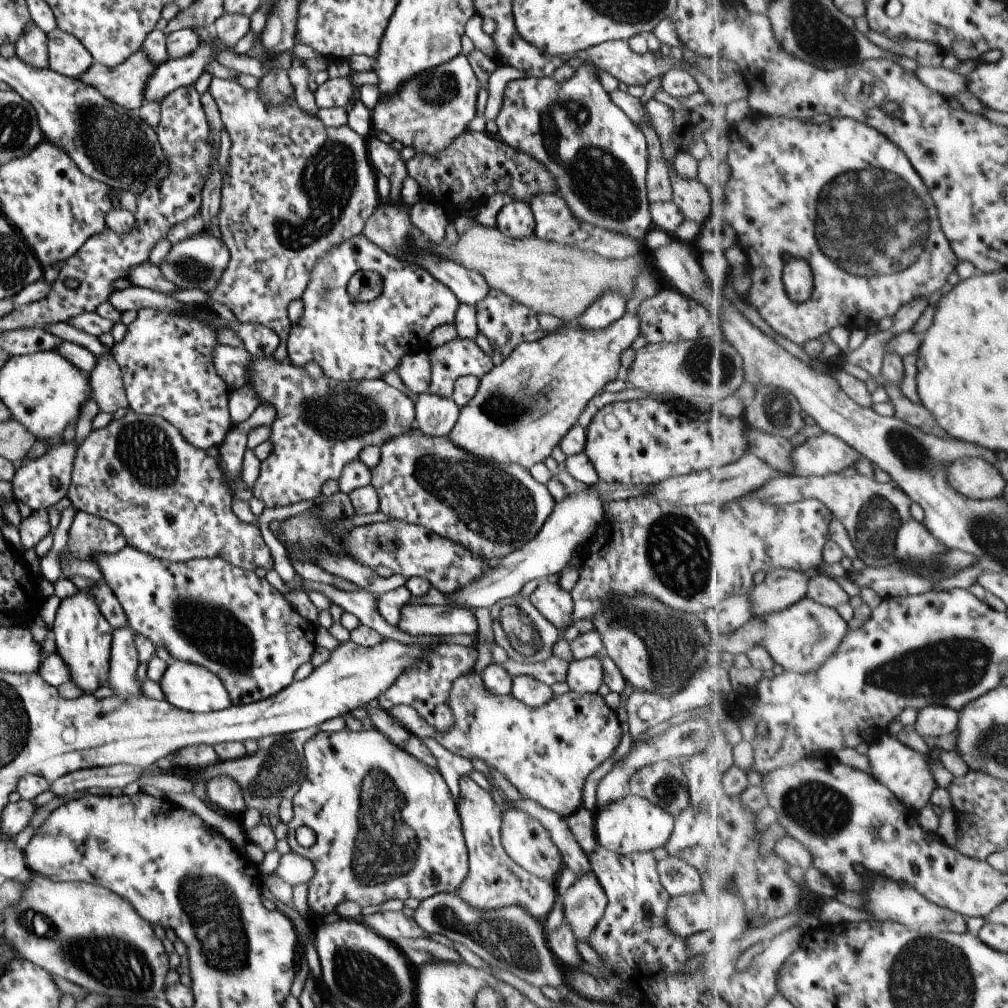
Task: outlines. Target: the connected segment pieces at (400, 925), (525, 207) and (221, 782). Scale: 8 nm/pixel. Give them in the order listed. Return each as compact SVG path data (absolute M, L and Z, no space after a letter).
M402 911L362 916L360 922L388 941L398 938L429 938L428 933L420 928L413 918L406 918Z
M507 199L498 214L496 228L509 238L522 239L531 236L535 228L535 219L528 202Z
M220 776L206 782L206 795L212 805L222 810L225 816L241 819L246 811L239 785L232 778Z

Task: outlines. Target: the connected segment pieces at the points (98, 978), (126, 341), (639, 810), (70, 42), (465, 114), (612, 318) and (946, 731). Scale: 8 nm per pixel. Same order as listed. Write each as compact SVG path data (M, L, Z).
M30 873L23 900L5 911L2 925L5 927L6 941L16 950L16 956L88 990L108 992L112 986L132 990L148 998L158 996L158 992L165 990L170 968L169 956L162 941L154 936L150 923L140 916L128 900L108 888L85 881L60 883Z
M152 308L143 309L138 312L138 317L132 324L127 326L125 338L120 343L115 343L111 350L111 356L116 360L120 371L122 372L124 391L127 397L128 409L140 415L158 415L163 417L165 421L170 422L176 427L182 437L195 448L208 451L209 448L220 447L222 442L227 438L228 432L234 426L229 416L229 397L231 390L222 381L222 378L215 372L215 367L212 363L212 350L218 345L216 337L216 329L203 318L203 315L172 315L165 314L163 311L156 311Z
M629 794L599 808L594 818L597 845L620 855L648 853L664 847L673 832L675 822L675 818L660 806L640 796Z
M58 28L47 35L47 56L49 68L69 78L79 78L94 64L80 40Z
M464 54L457 55L450 62L418 74L396 95L383 98L372 110L375 132L387 132L394 141L410 147L418 153L435 156L446 149L452 139L468 130L469 122L477 116L477 95L479 81Z
M607 289L603 294L578 318L578 326L584 329L606 329L626 312L627 300L614 289Z
M930 706L920 712L916 730L924 737L950 735L959 729L962 715L960 712L946 706Z

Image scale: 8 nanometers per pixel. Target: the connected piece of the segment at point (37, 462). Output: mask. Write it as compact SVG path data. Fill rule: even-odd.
M73 440L70 443L60 442L51 446L47 452L36 459L26 459L17 464L12 483L13 501L24 504L31 511L48 510L60 500L67 497L71 486L73 465L80 444Z

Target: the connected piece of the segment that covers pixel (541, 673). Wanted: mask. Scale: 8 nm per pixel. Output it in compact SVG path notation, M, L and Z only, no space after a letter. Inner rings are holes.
M553 655L546 661L538 663L518 663L508 658L502 666L512 680L523 675L538 680L548 687L552 687L557 682L565 682L567 680L567 669L569 668L568 663Z

